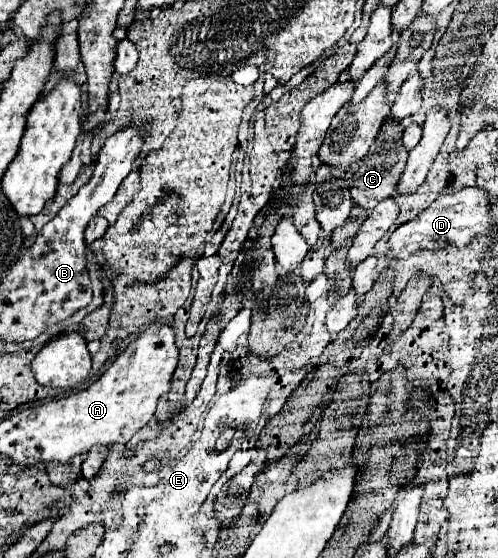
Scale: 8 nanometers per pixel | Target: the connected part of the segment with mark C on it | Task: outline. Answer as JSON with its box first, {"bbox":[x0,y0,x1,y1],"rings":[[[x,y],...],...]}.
{"bbox":[345,140,407,208],"rings":[[[389,140],[389,142],[373,142],[371,148],[367,150],[367,154],[349,166],[349,170],[345,172],[347,178],[347,186],[351,190],[351,198],[355,202],[355,206],[359,208],[375,208],[379,202],[383,202],[385,198],[389,198],[397,186],[397,180],[405,168],[405,160],[407,160],[407,150],[403,148],[401,140]]]}

